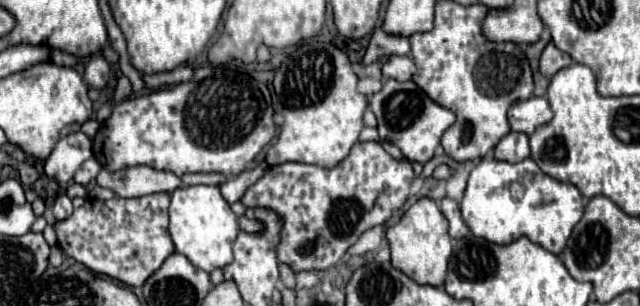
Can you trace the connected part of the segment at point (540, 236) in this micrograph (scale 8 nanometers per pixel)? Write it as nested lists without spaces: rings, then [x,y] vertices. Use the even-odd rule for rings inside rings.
[[[482,159],[468,177],[460,209],[470,231],[490,243],[510,243],[526,235],[528,239],[534,239],[534,243],[554,251],[554,255],[560,255],[572,227],[582,219],[584,203],[574,185],[544,175],[532,159],[520,163]]]

